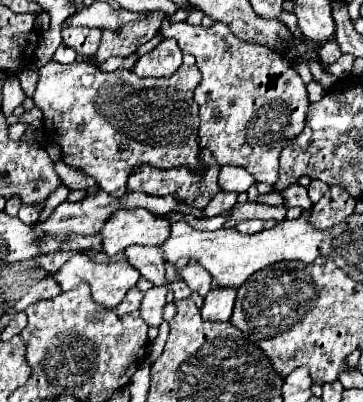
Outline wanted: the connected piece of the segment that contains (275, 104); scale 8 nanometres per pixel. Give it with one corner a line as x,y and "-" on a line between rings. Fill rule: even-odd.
164,18
160,34
164,38
176,38
182,52
192,54
202,72
202,82
194,90
194,100
200,106
202,148
208,148
220,166
242,166
256,182
274,184
278,180
278,156
286,140
302,132
310,108
306,84
292,64
286,64
268,46
236,38
220,22
204,28

